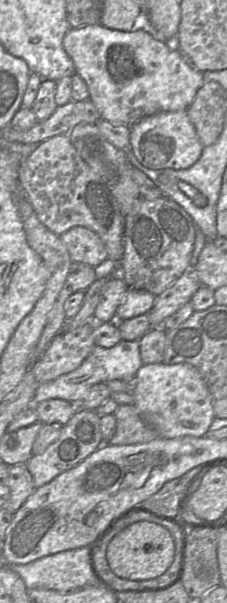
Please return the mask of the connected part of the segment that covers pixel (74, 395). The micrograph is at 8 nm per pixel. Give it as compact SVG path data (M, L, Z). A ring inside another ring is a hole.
M121 340L111 348L104 348L95 345L90 355L77 369L61 375L50 382L39 385L33 398L33 404L36 405L49 399L63 399L74 403L75 406L79 406L78 404L82 402L93 385L105 383L109 380L132 382L142 365L144 364L141 360L140 344L138 340Z

